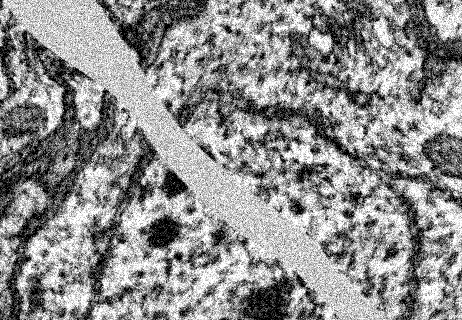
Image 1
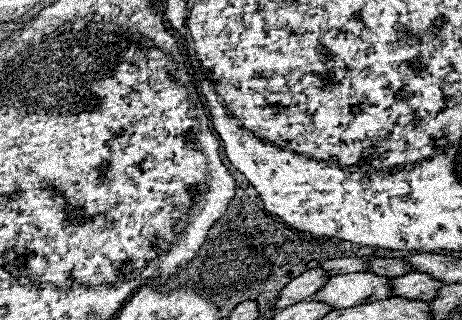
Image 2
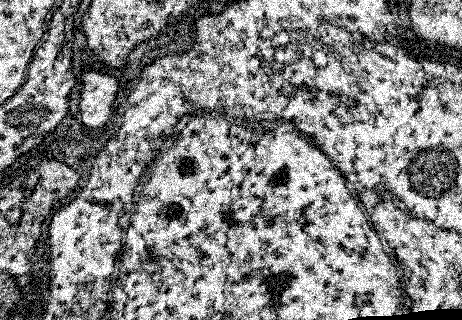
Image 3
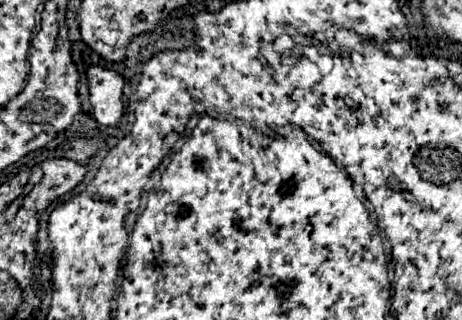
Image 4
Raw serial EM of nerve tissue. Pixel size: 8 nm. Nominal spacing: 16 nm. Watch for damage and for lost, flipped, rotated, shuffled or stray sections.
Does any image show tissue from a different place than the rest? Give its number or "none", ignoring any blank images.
2

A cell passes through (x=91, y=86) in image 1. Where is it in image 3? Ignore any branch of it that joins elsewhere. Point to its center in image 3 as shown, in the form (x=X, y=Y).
(x=100, y=90)

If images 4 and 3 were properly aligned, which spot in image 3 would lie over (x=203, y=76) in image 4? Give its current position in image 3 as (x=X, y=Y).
(x=200, y=80)

